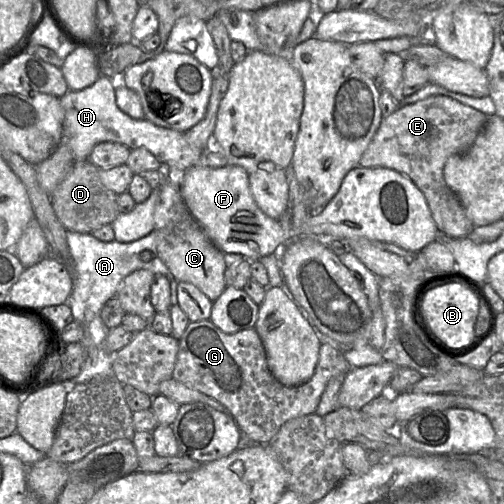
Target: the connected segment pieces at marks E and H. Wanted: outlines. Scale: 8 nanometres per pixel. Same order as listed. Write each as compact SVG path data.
M439 94L400 106L389 116L383 117L379 128L359 160L359 166L384 167L405 175L424 194L438 232L453 239L467 237L473 231L474 225L467 218L458 196L446 184L443 168L450 156L464 153L473 145L486 121L487 116L484 113Z
M100 75L93 85L83 90L69 90L59 100L64 110L62 136L69 139L74 163L88 160L93 147L101 142L120 143L130 150L145 148L164 167L174 166L184 171L197 165L206 151L191 146L184 133L156 126L147 119L133 119L122 112L116 104L115 87L107 76Z

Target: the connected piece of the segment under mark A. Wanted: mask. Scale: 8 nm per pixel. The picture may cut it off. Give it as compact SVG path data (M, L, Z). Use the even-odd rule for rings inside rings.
M66 230L66 240L72 260L72 291L68 304L74 321L80 323L83 336L80 343L86 351L86 360L77 377L71 384L86 383L95 377L114 376L114 354L106 351L108 331L100 312L106 301L114 297L124 278L135 270L145 269L154 274L161 274L168 279L172 274L158 257L157 233L153 230L148 235L132 242L103 242L89 233L77 233Z

